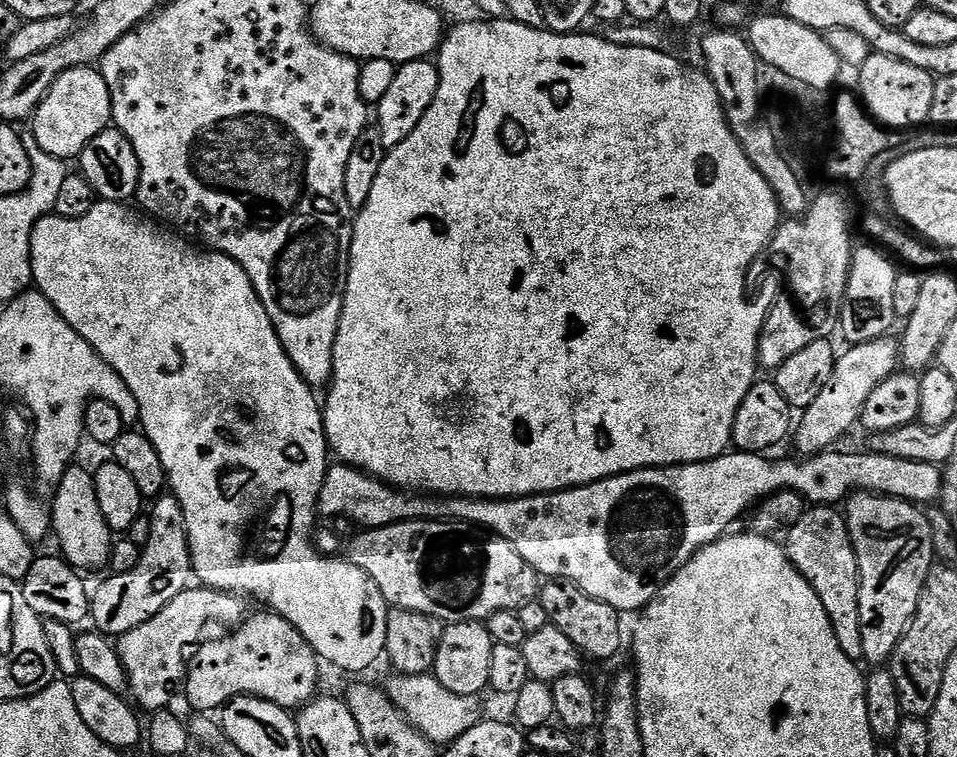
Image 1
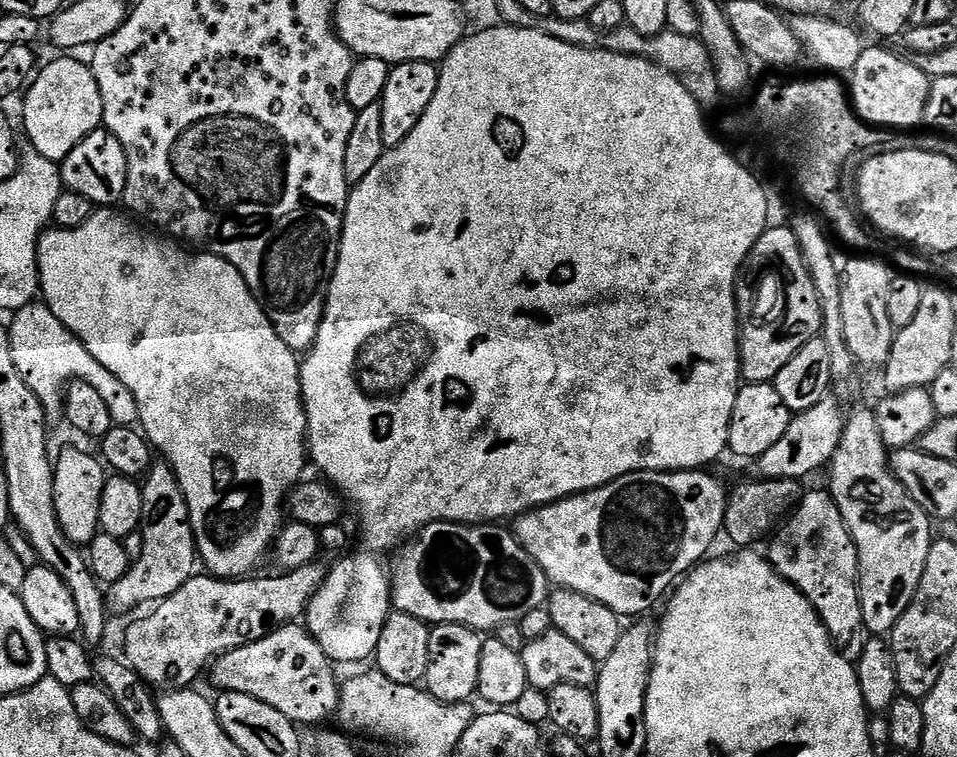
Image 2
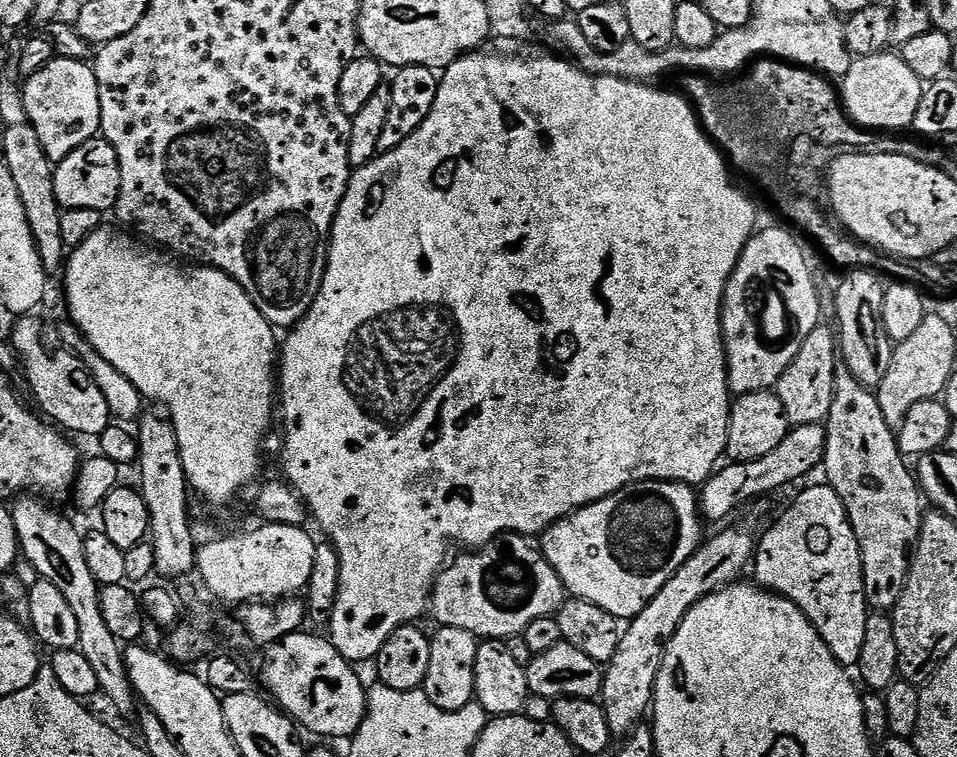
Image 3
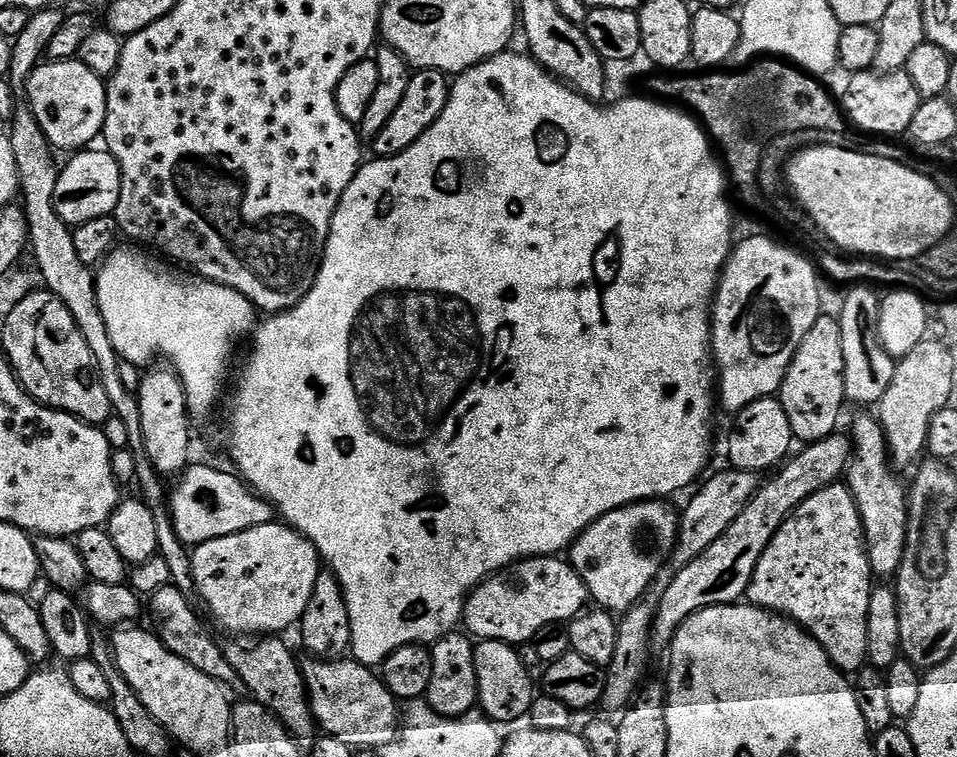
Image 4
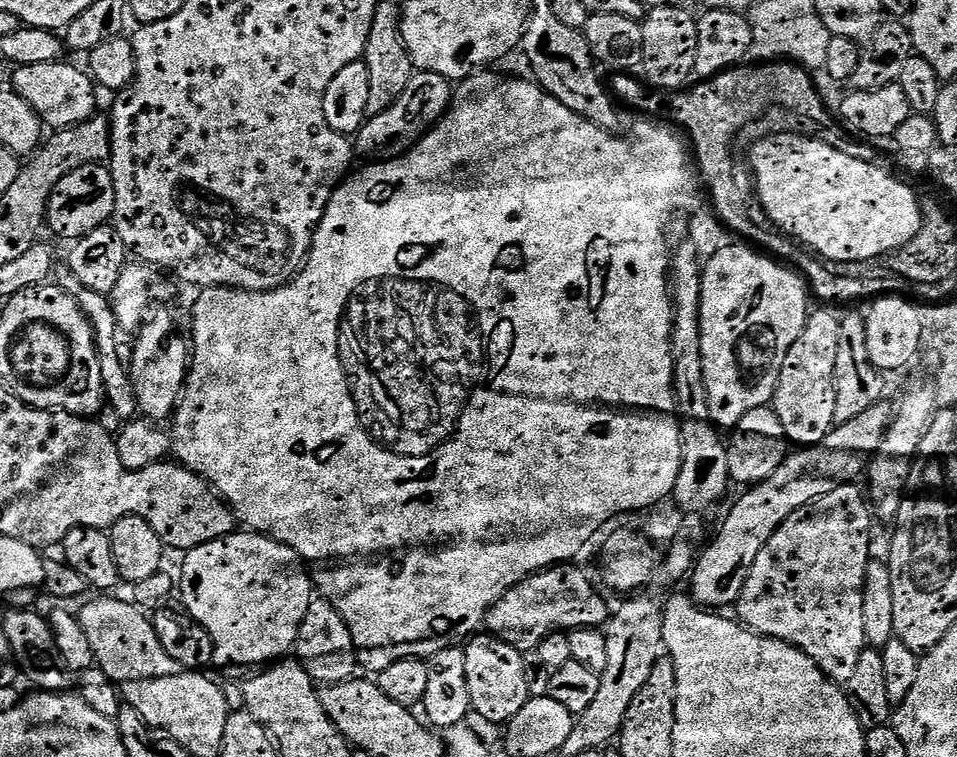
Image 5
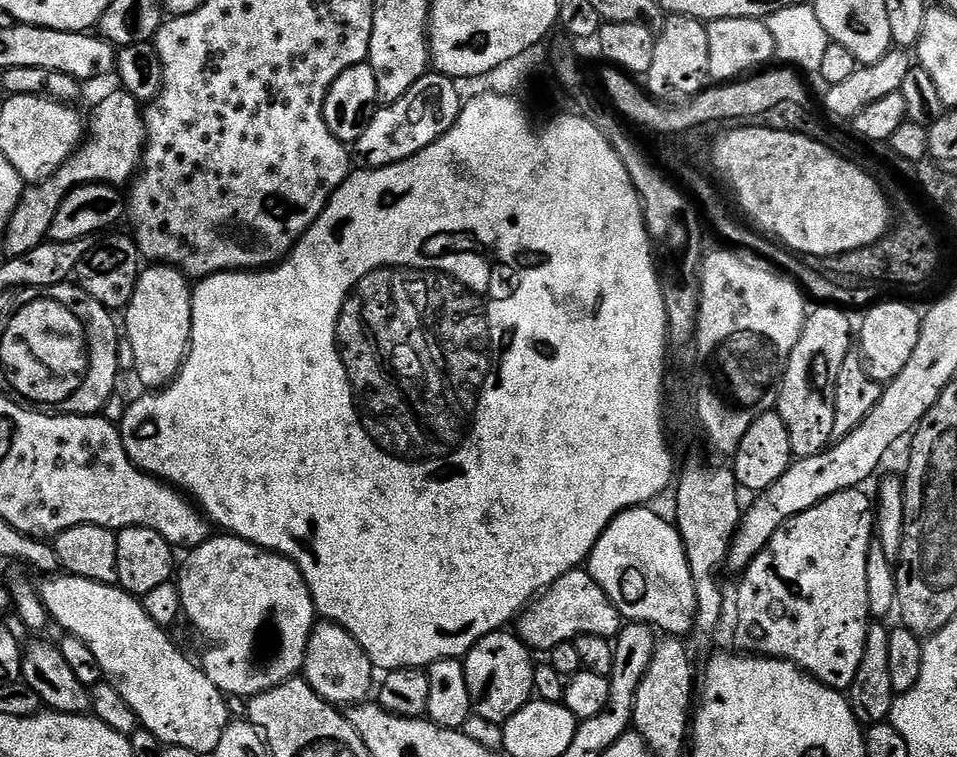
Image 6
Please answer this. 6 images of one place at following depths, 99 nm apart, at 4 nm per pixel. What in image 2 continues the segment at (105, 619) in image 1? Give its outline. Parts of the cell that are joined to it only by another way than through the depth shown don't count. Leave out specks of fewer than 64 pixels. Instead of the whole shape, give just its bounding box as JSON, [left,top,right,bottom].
[106,462,198,613]

